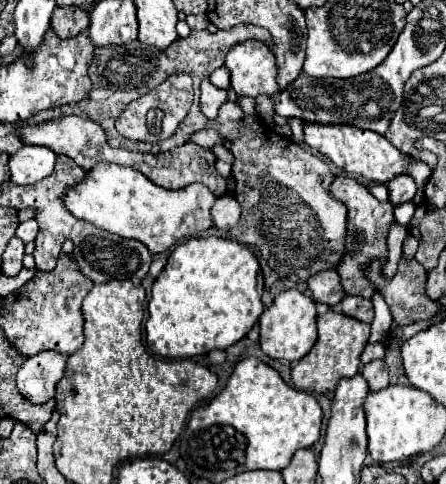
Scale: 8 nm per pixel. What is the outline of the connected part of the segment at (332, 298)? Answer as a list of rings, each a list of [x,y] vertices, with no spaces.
[[[324,270],[318,272],[316,276],[312,276],[308,280],[308,286],[312,290],[312,298],[316,302],[328,304],[328,306],[336,306],[346,298],[346,292],[340,284],[340,276],[336,270]]]

